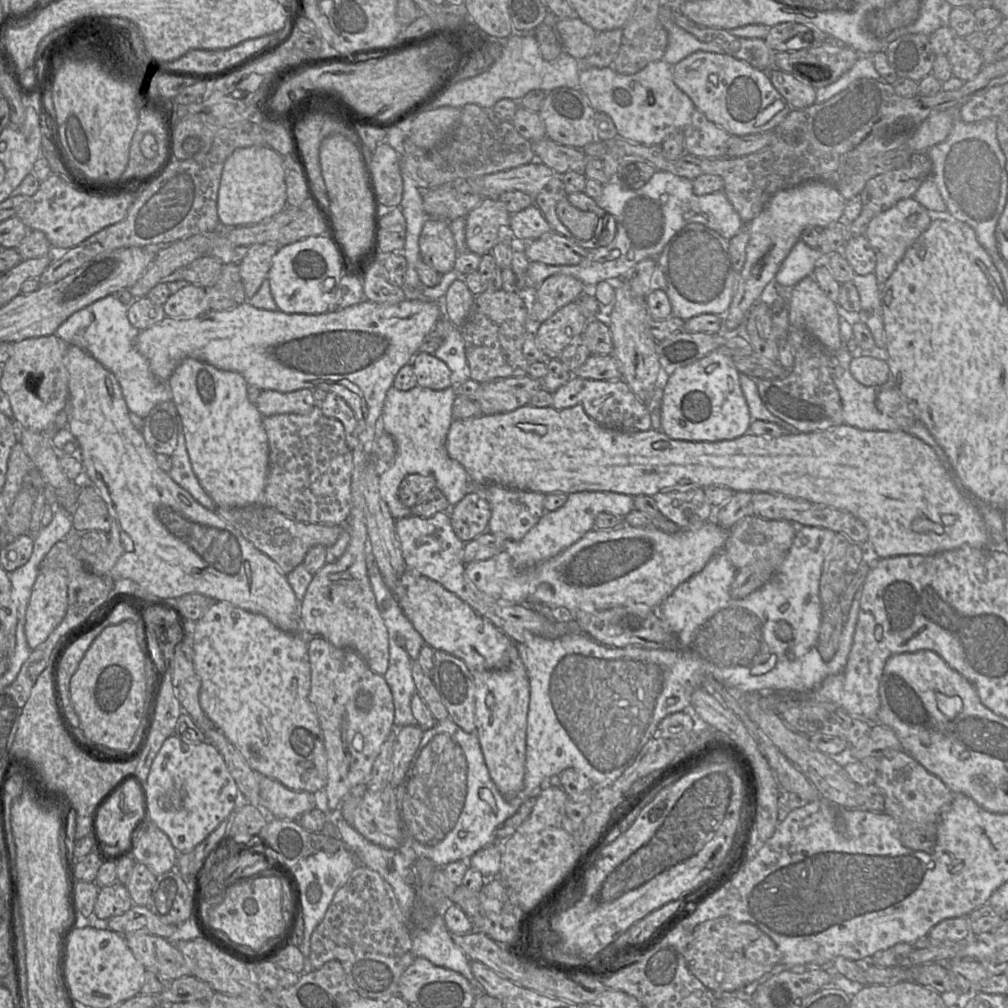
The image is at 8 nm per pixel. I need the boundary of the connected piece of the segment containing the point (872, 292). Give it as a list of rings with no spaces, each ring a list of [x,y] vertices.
[[[875,273],[855,275],[851,281],[860,296],[859,319],[870,329],[878,348],[885,349],[885,333],[880,305],[880,287]]]

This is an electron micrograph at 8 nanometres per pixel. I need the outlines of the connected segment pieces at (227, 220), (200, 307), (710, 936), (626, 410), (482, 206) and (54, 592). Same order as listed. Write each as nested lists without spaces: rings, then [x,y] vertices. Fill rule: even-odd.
[[[268,146],[235,150],[225,161],[218,190],[217,213],[222,227],[259,223],[287,205],[283,157]]]
[[[189,284],[170,295],[163,308],[167,317],[196,318],[210,311],[210,303],[205,288]]]
[[[724,915],[694,929],[685,959],[690,972],[712,993],[730,993],[763,980],[780,962],[780,953],[775,942],[757,926]]]
[[[572,376],[553,393],[553,407],[557,410],[582,405],[587,415],[600,425],[621,431],[647,431],[651,429],[651,417],[642,403],[623,379],[594,380]]]
[[[483,199],[465,216],[467,250],[479,256],[490,253],[502,233],[509,232],[510,216],[497,199]]]
[[[64,569],[40,570],[26,610],[24,632],[31,650],[43,643],[63,620],[67,610],[67,573]]]

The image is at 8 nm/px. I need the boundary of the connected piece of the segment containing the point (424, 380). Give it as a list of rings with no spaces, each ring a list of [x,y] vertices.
[[[417,353],[411,361],[417,386],[432,390],[443,390],[451,384],[451,371],[446,363],[433,354]]]

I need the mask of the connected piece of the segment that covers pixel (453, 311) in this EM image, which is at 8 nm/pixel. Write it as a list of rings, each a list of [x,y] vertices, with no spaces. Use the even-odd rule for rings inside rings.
[[[463,278],[456,279],[439,304],[442,316],[447,316],[455,327],[460,328],[473,306],[474,299],[475,296],[470,292]]]

